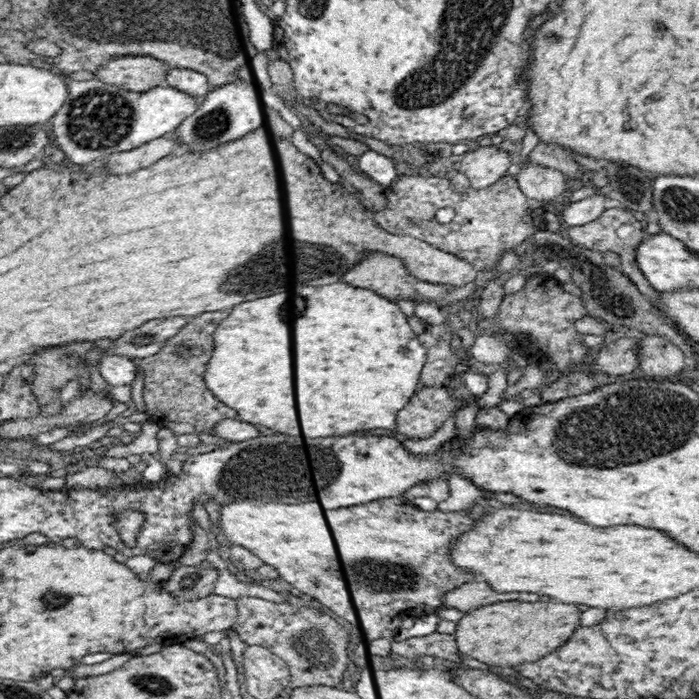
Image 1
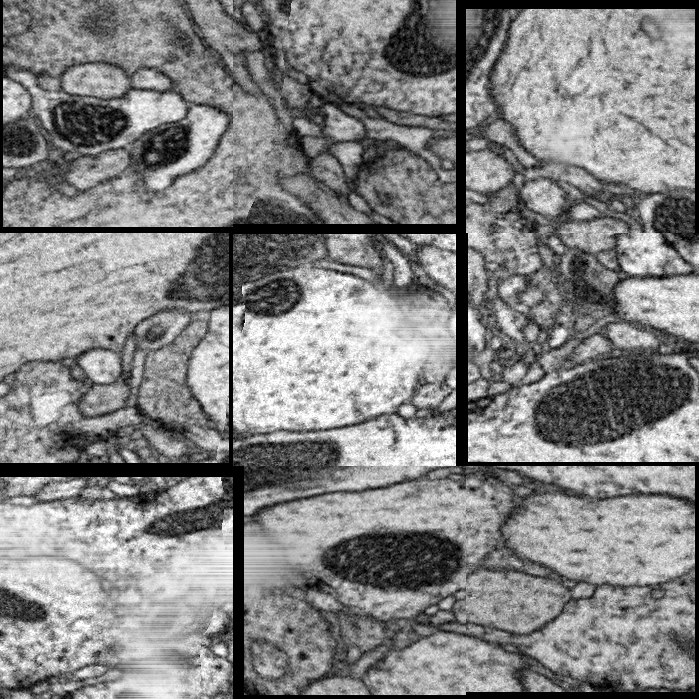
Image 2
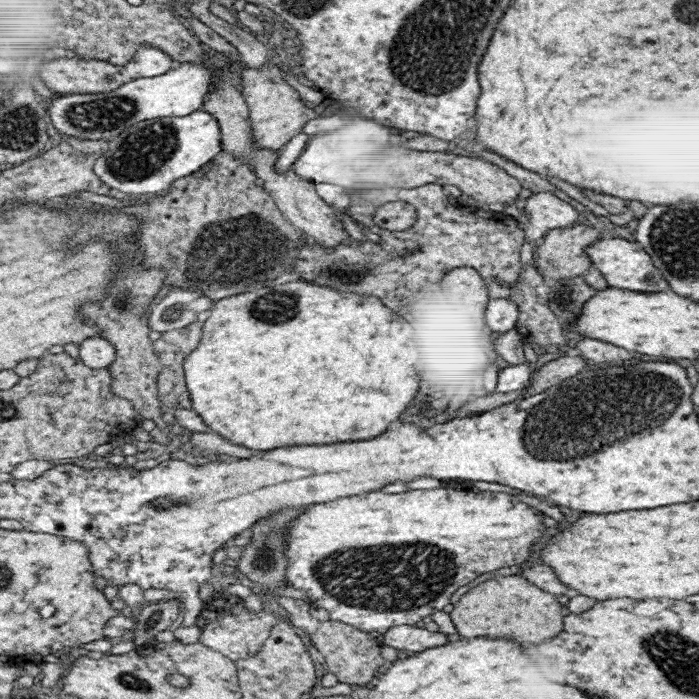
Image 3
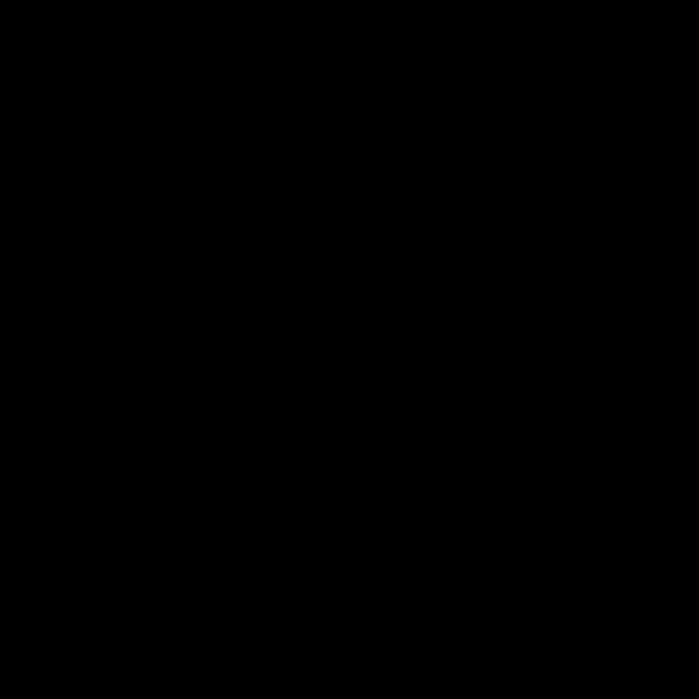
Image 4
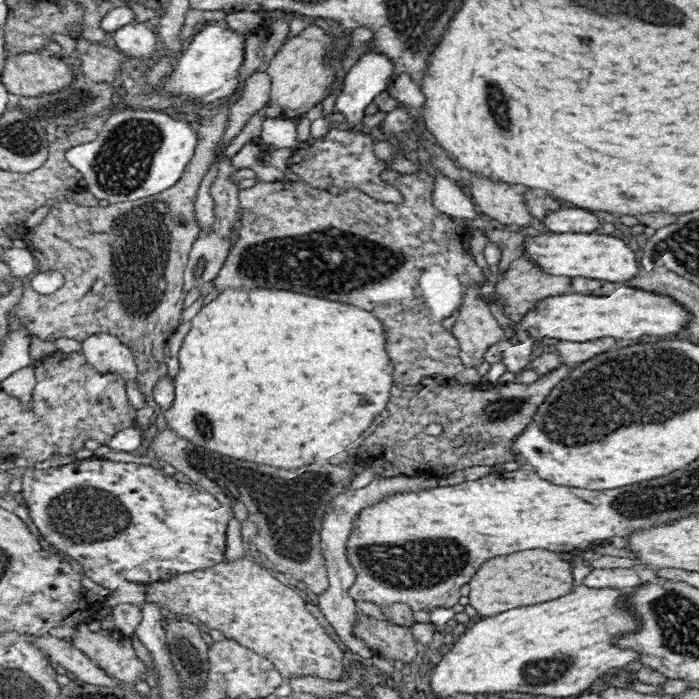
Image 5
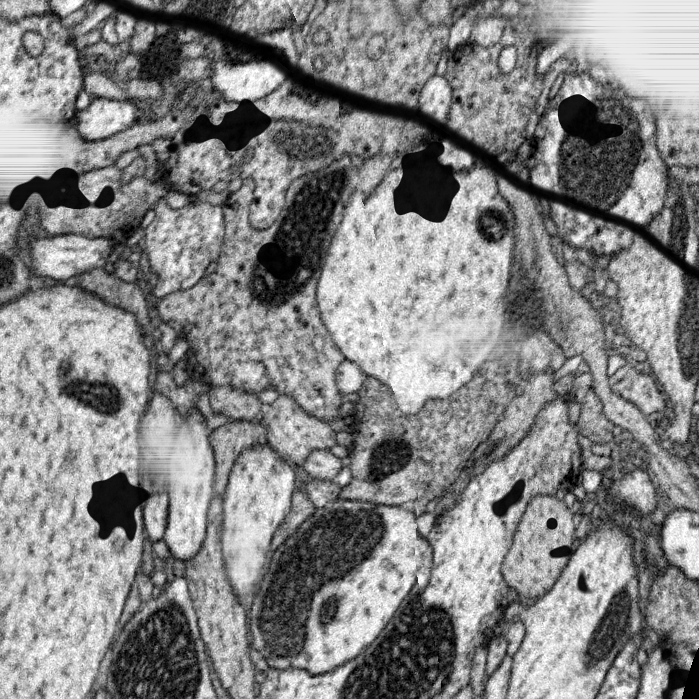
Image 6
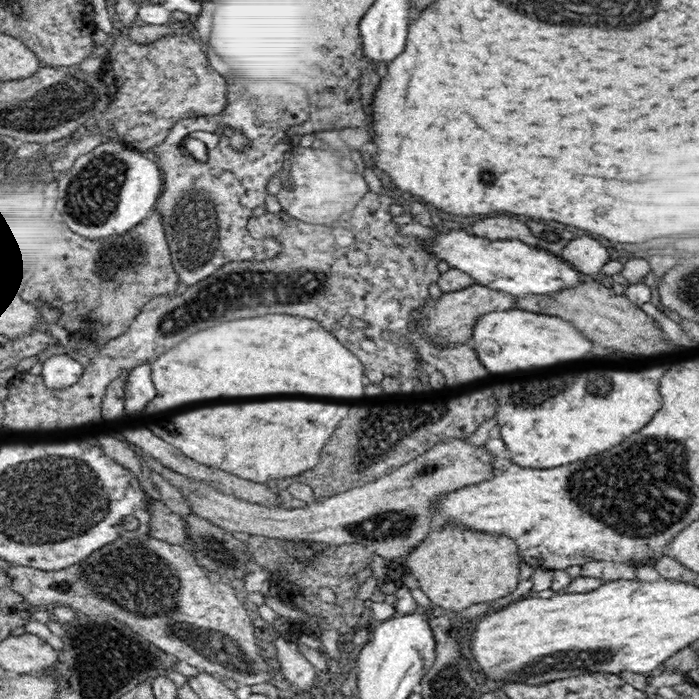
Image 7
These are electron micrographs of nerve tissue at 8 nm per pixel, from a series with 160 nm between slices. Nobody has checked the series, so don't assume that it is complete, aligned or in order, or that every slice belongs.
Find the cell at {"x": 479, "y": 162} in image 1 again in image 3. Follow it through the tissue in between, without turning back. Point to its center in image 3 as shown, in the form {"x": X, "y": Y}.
{"x": 393, "y": 166}

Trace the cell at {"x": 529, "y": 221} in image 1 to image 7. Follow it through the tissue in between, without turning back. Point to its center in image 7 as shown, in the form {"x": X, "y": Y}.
{"x": 383, "y": 278}

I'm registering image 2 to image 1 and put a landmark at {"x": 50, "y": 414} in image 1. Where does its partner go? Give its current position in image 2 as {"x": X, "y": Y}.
{"x": 43, "y": 423}

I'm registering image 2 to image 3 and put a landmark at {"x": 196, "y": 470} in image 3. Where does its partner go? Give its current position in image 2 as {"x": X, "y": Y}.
{"x": 194, "y": 491}

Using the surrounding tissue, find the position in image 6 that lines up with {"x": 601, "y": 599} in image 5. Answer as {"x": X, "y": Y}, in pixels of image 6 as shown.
{"x": 541, "y": 651}

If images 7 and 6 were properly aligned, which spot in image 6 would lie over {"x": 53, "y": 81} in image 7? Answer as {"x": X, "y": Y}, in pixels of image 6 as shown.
{"x": 180, "y": 1}

